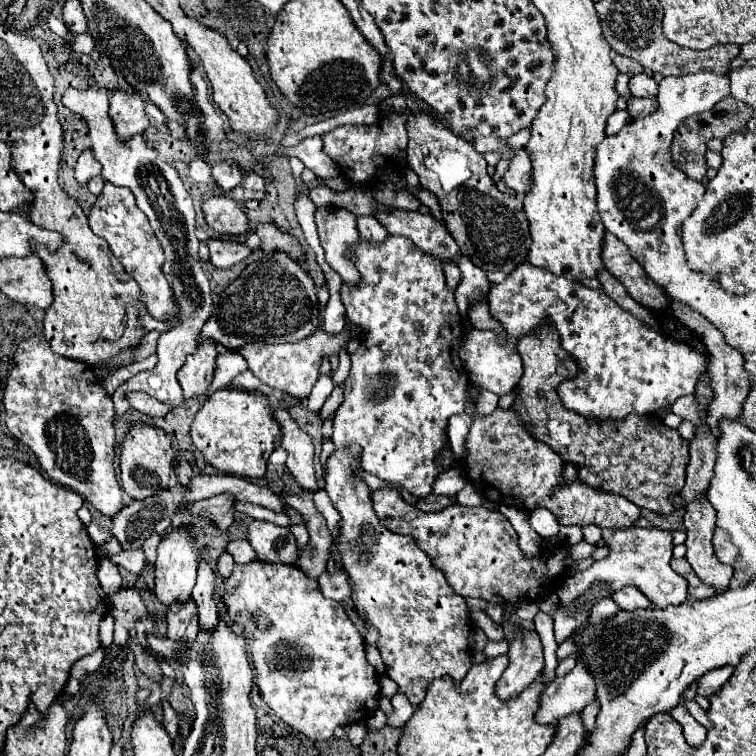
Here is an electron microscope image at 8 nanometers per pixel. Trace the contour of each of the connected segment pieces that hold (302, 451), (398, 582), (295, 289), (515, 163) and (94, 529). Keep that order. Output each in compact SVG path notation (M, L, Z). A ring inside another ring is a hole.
M275 407L275 419L281 427L281 447L287 451L287 469L293 473L297 483L303 489L311 489L317 485L315 471L313 471L313 443L311 437L297 427L293 417L285 411Z
M351 447L349 451L337 449L327 461L325 489L333 501L333 507L341 515L339 537L333 539L333 545L339 551L345 573L351 579L351 599L355 603L357 615L365 621L367 629L375 627L379 631L377 649L387 665L387 677L393 679L399 685L399 693L403 693L409 703L417 707L423 701L425 689L433 679L451 677L453 683L459 683L465 679L471 667L471 621L467 615L467 603L447 585L443 573L431 565L431 559L415 545L415 539L411 539L411 535L387 531L379 523L371 503L371 489L353 475L353 471L361 469L359 461L355 461L355 453L357 447Z
M273 251L249 263L219 295L219 303L199 337L209 337L227 349L235 349L245 343L295 343L313 335L321 325L323 319L311 275L287 251Z
M521 149L515 159L509 163L509 169L503 173L503 183L511 189L517 191L519 197L523 197L529 187L533 185L533 179L531 179L531 161L529 161L529 155L525 149Z
M91 523L87 529L89 529L89 537L93 539L93 543L105 543L109 537L113 537L111 531L107 531L107 529L103 529L103 527L95 525L95 523Z

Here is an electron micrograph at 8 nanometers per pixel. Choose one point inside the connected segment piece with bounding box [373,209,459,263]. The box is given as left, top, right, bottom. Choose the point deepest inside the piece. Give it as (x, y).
(425, 231)

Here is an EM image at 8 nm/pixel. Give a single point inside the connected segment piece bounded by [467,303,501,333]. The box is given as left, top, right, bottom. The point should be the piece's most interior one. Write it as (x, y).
(480, 317)

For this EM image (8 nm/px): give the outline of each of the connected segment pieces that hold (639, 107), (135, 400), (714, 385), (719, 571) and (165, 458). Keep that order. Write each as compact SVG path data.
M631 97L627 101L627 111L633 119L641 119L641 117L647 117L651 113L657 111L657 99L655 97L645 97L645 99L639 99L639 97Z
M131 391L131 393L125 393L125 399L129 401L129 405L135 411L139 411L139 413L143 413L147 417L163 417L169 411L167 405L163 405L157 399L153 399L151 395L143 395L143 393L133 393Z
M667 295L669 301L669 311L681 321L685 323L689 329L695 329L697 333L703 335L703 343L707 347L707 353L709 353L709 367L707 367L707 377L709 377L709 385L715 393L713 401L709 403L709 413L707 413L707 425L711 427L711 433L715 437L719 437L719 419L737 419L739 413L741 413L741 407L743 407L743 401L745 397L749 395L751 391L751 383L749 383L749 375L743 367L743 355L733 349L731 345L725 343L725 337L721 335L721 331L717 331L703 315L699 315L697 311L693 311L691 307L685 307L685 303L679 303L675 301L673 297Z
M703 495L685 505L685 527L687 527L687 561L695 569L697 577L717 591L729 587L729 579L733 577L733 567L721 563L711 545L711 537L715 531L715 509L709 499Z
M131 423L129 433L125 435L125 439L119 445L119 451L121 451L119 467L121 467L121 481L123 481L121 487L129 497L145 499L149 495L155 495L155 493L167 489L175 451L163 429L159 429L151 423Z

